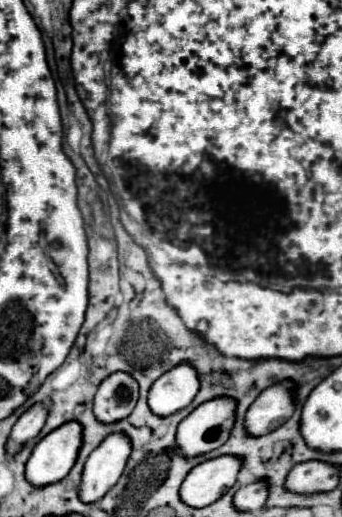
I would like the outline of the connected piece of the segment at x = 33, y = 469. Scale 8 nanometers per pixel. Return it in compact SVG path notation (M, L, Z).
M76 421L64 423L64 427L50 431L30 455L26 463L26 479L34 487L44 487L66 477L76 463L80 439L82 431Z

